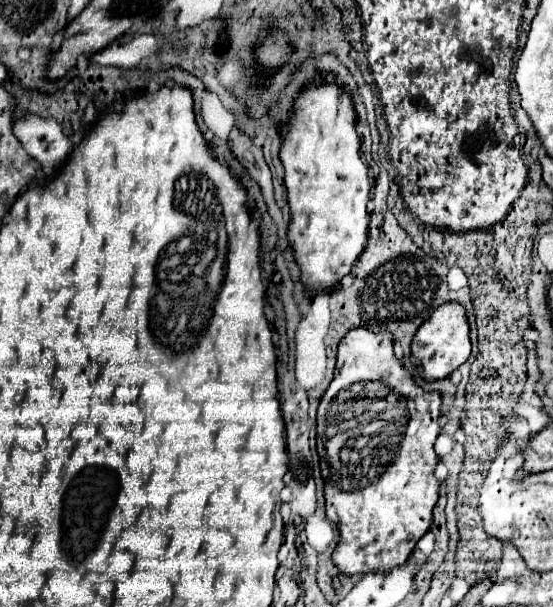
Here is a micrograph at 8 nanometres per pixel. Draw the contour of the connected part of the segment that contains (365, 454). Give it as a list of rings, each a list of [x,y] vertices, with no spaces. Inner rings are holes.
[[[351,329],[339,343],[339,353],[337,353],[337,367],[335,367],[335,377],[331,385],[327,387],[325,395],[321,397],[321,405],[317,411],[317,453],[321,459],[321,475],[325,479],[325,501],[327,501],[327,519],[333,521],[339,531],[341,531],[341,541],[333,553],[333,563],[339,567],[341,573],[345,575],[357,575],[357,573],[369,573],[377,569],[395,569],[413,551],[415,543],[421,539],[421,535],[431,527],[433,521],[433,509],[439,501],[439,487],[441,481],[435,477],[435,467],[439,463],[439,457],[435,453],[435,439],[441,433],[439,425],[439,415],[441,415],[441,393],[439,391],[425,391],[421,389],[413,375],[403,367],[403,363],[395,357],[393,353],[393,333],[391,331],[367,331],[367,329]]]

